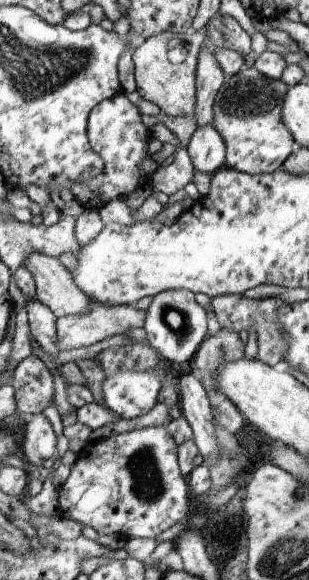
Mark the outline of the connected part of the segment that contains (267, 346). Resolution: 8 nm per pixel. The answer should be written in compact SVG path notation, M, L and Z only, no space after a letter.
M235 294L214 297L211 299L210 304L221 325L221 329L229 329L229 331L235 331L238 334L241 330L251 331L252 328L255 329L258 346L257 360L273 367L278 360L283 359L289 343L283 339L281 325L277 323L277 315L279 315L279 309L283 309L287 305L285 301L281 301L277 297L248 299L243 294Z

